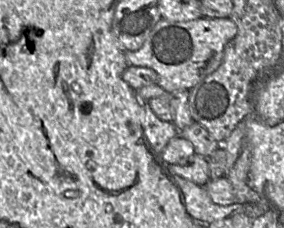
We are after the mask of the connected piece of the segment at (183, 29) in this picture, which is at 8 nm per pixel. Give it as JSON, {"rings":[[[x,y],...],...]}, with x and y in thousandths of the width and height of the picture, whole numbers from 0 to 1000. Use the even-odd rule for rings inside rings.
{"rings":[[[704,75],[687,88],[665,92],[599,92],[585,83],[567,83],[542,123],[532,132],[528,149],[507,180],[504,197],[475,219],[475,224],[440,224],[440,254],[451,285],[486,289],[486,294],[518,294],[542,307],[553,325],[553,373],[574,386],[588,404],[609,404],[623,395],[669,395],[683,377],[690,377],[701,360],[708,360],[725,333],[750,320],[764,298],[775,289],[789,246],[789,215],[796,193],[835,149],[835,114],[810,79],[729,79],[729,75]]]}

